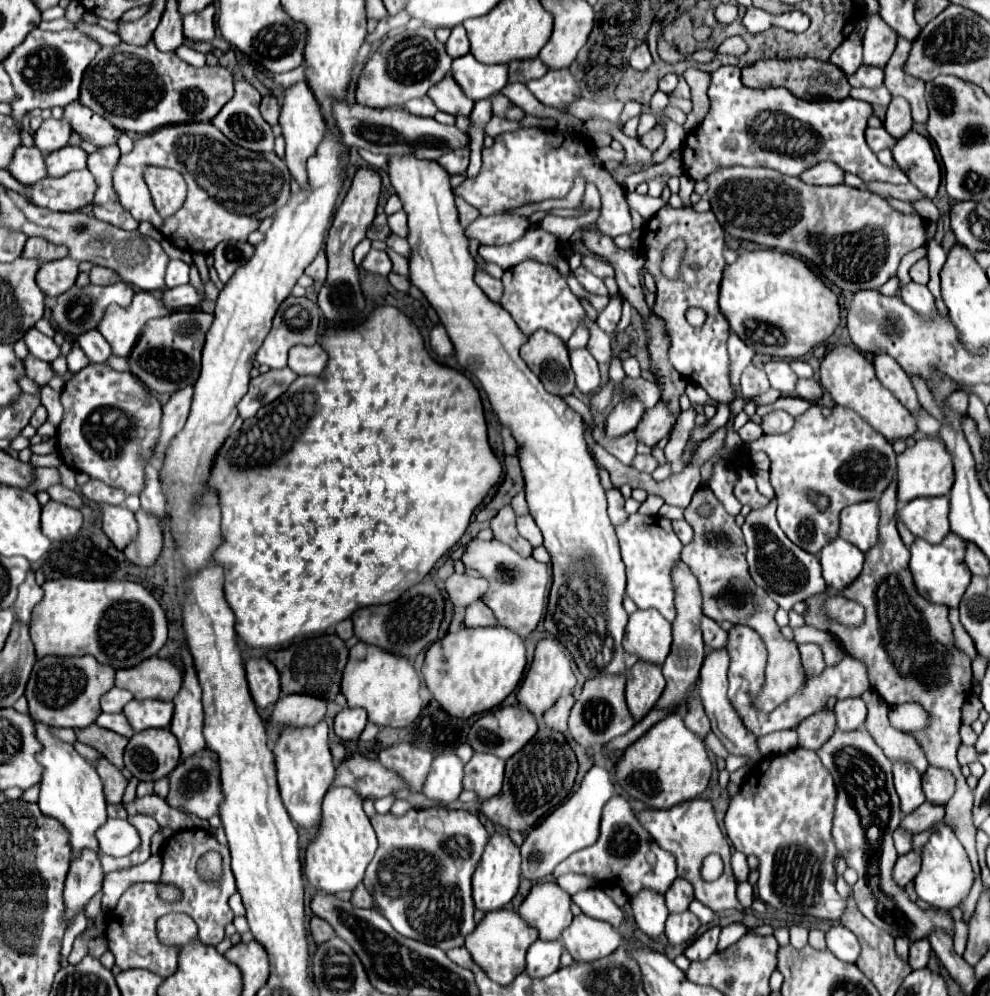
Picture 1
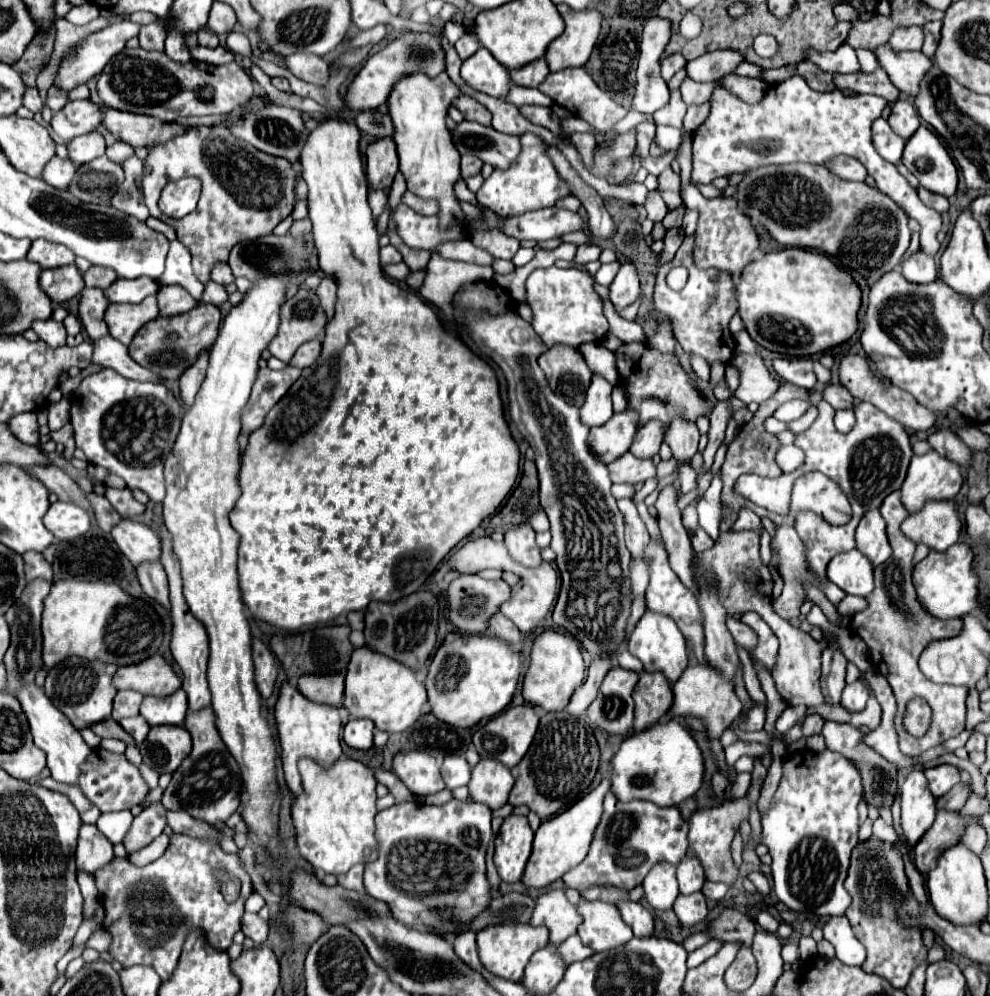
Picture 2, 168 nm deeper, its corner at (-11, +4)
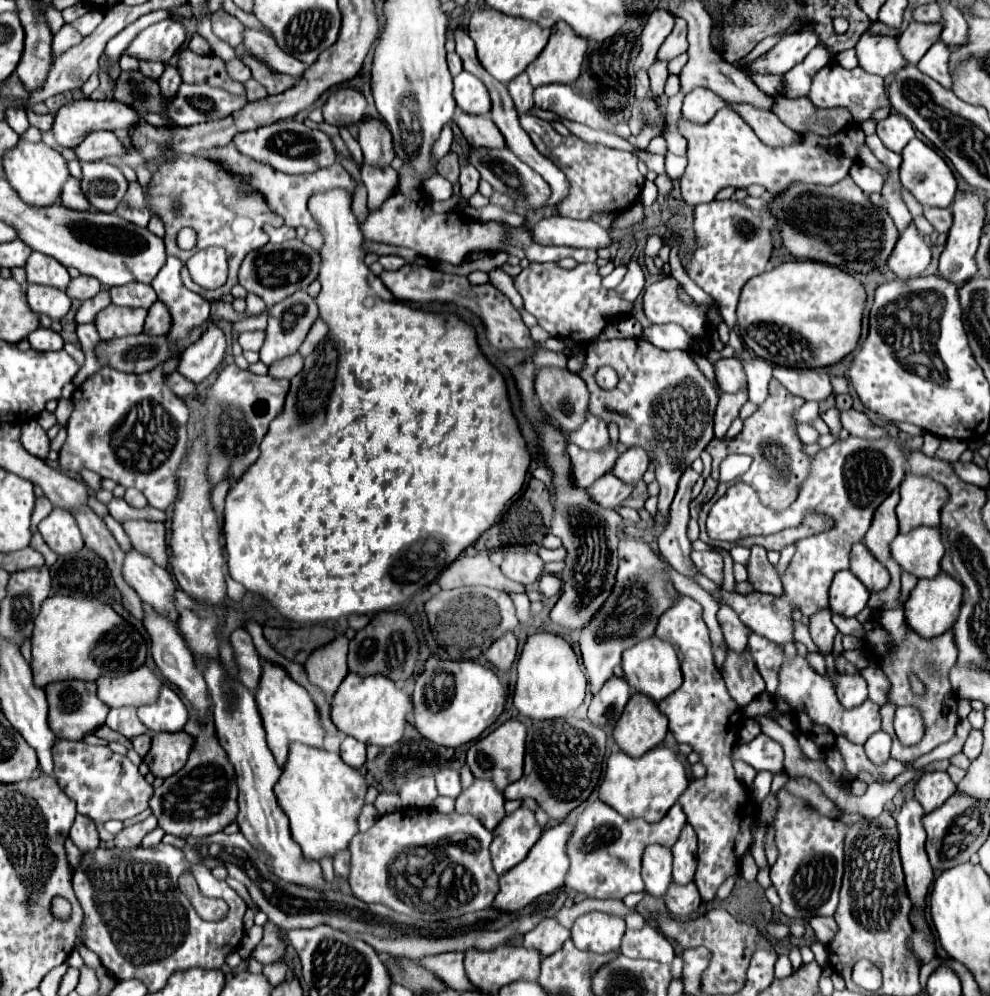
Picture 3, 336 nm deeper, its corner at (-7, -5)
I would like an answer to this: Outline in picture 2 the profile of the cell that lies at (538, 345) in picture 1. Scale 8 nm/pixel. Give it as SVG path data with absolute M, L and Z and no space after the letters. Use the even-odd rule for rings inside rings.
M552 346L540 356L540 368L556 396L574 406L584 404L592 372L576 348Z

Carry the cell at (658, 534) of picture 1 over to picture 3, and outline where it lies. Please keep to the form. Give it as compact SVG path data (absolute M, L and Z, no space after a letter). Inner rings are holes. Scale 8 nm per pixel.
M678 595L668 611L664 611L656 625L656 635L674 645L684 683L678 691L658 703L660 711L670 721L670 731L678 743L688 743L696 753L700 753L706 765L706 777L694 779L680 797L680 805L686 813L688 823L698 835L698 869L696 887L704 901L716 897L718 887L726 875L740 873L740 859L748 853L752 843L750 827L756 819L756 805L748 797L742 783L736 779L730 751L736 745L736 735L740 725L730 725L730 719L738 713L738 705L726 691L722 675L714 667L712 645L708 637L708 627L702 619L702 607L688 595Z

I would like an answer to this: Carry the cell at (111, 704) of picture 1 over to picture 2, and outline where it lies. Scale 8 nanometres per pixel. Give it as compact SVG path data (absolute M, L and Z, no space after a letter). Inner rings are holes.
M118 692L114 698L114 710L112 710L112 718L114 720L122 720L122 718L130 718L130 716L138 716L138 708L142 702L142 694L138 692Z

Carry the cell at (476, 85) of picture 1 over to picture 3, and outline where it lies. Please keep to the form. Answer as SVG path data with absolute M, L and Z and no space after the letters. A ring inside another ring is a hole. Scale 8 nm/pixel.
M462 71L454 77L454 99L458 107L470 115L490 115L492 99L488 97L488 89L478 77Z

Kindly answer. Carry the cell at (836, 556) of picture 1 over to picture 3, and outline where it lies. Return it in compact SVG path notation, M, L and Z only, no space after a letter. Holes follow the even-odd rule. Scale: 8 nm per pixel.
M840 571L836 573L832 587L830 587L830 609L836 613L842 613L846 617L854 617L860 613L868 603L870 591L866 589L860 579L854 577L854 573Z

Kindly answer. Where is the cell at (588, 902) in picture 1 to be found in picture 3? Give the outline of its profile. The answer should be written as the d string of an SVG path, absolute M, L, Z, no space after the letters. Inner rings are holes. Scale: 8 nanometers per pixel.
M648 923L638 931L626 929L620 953L632 959L654 959L660 963L670 963L674 959L670 941Z

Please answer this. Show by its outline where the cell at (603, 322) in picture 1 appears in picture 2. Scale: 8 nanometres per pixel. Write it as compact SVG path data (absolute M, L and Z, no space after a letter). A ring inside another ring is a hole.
M626 262L620 266L614 282L610 284L610 300L616 306L616 310L622 310L624 306L632 304L640 296L640 282L636 266Z

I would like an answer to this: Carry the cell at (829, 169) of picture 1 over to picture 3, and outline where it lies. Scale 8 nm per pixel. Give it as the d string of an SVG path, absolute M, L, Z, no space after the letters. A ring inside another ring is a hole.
M856 163L852 169L850 169L850 177L854 179L854 183L864 191L864 193L880 193L882 191L882 185L884 185L884 179L878 171L870 169L868 165L864 163Z

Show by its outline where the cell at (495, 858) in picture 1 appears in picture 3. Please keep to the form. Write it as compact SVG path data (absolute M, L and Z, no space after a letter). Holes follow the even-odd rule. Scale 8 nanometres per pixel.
M520 807L512 815L506 815L494 829L494 841L490 845L494 871L502 875L524 861L532 845L538 841L540 833L542 829L538 827L534 813L526 807Z

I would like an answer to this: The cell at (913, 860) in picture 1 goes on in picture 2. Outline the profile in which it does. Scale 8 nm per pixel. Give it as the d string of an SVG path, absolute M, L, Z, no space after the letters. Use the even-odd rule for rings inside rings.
M938 810L936 820L930 826L930 830L922 836L922 840L916 844L916 866L922 876L926 876L934 866L940 854L946 848L952 848L962 842L962 832L968 822L974 818L962 818L960 812L948 812L948 810Z

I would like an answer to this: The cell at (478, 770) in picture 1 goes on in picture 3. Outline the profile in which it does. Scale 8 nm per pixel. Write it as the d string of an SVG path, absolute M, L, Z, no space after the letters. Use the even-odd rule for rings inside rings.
M474 779L474 783L458 795L456 811L472 813L486 829L494 831L494 827L506 817L504 795L496 789L492 779Z

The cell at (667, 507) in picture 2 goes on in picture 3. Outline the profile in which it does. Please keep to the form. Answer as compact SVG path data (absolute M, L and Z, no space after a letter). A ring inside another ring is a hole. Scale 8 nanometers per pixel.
M642 337L592 343L586 351L586 367L580 371L580 377L590 391L590 411L608 423L618 423L620 443L626 447L642 445L650 451L660 483L656 515L666 517L682 471L700 457L702 449L714 437L712 417L718 389L698 371L688 351L662 351ZM604 365L610 365L618 373L618 385L610 391L596 383L596 371Z

